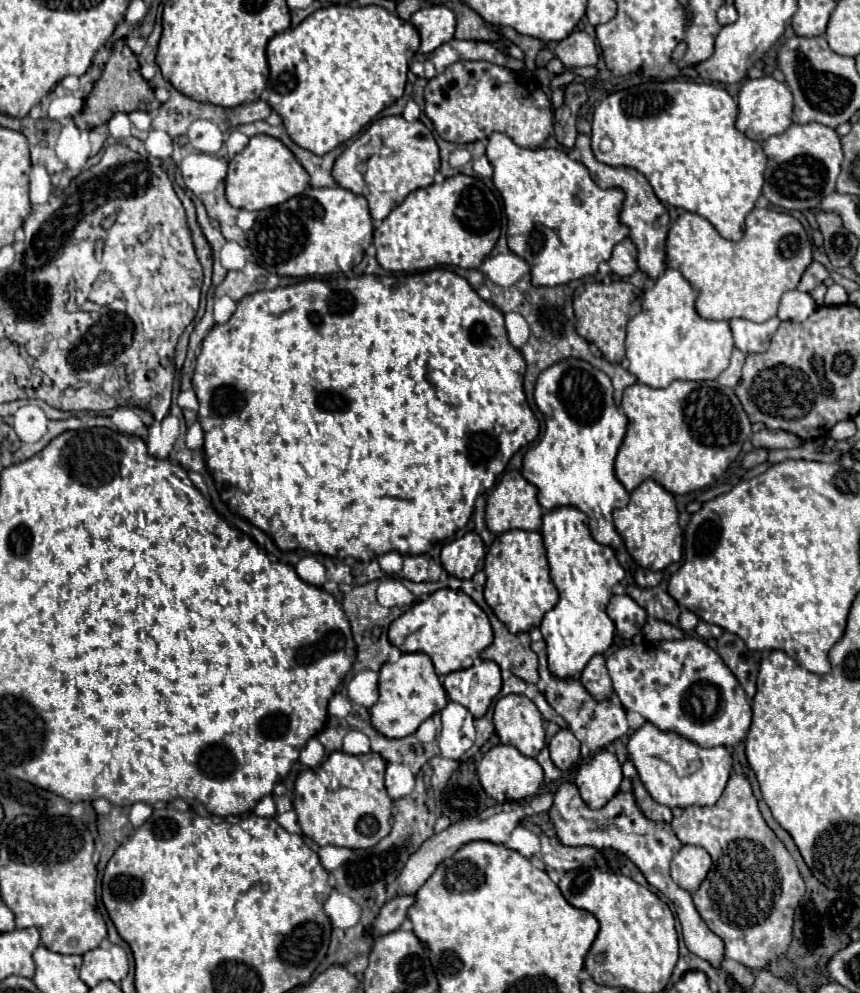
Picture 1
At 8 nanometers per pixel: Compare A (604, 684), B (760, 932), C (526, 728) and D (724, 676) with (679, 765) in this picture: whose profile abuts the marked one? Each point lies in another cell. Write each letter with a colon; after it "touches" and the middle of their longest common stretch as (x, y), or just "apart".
A: apart
B: touches (717, 800)
C: apart
D: touches (686, 738)

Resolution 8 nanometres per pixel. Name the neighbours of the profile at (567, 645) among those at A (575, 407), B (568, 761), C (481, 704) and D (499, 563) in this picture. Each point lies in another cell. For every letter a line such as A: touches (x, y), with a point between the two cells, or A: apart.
A: touches (587, 523)
B: apart
C: apart
D: touches (550, 577)

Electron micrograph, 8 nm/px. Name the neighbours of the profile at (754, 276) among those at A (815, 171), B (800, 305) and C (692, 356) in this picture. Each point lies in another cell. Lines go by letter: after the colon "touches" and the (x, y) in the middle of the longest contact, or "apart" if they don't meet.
A: touches (778, 209)
B: touches (780, 299)
C: touches (696, 296)

